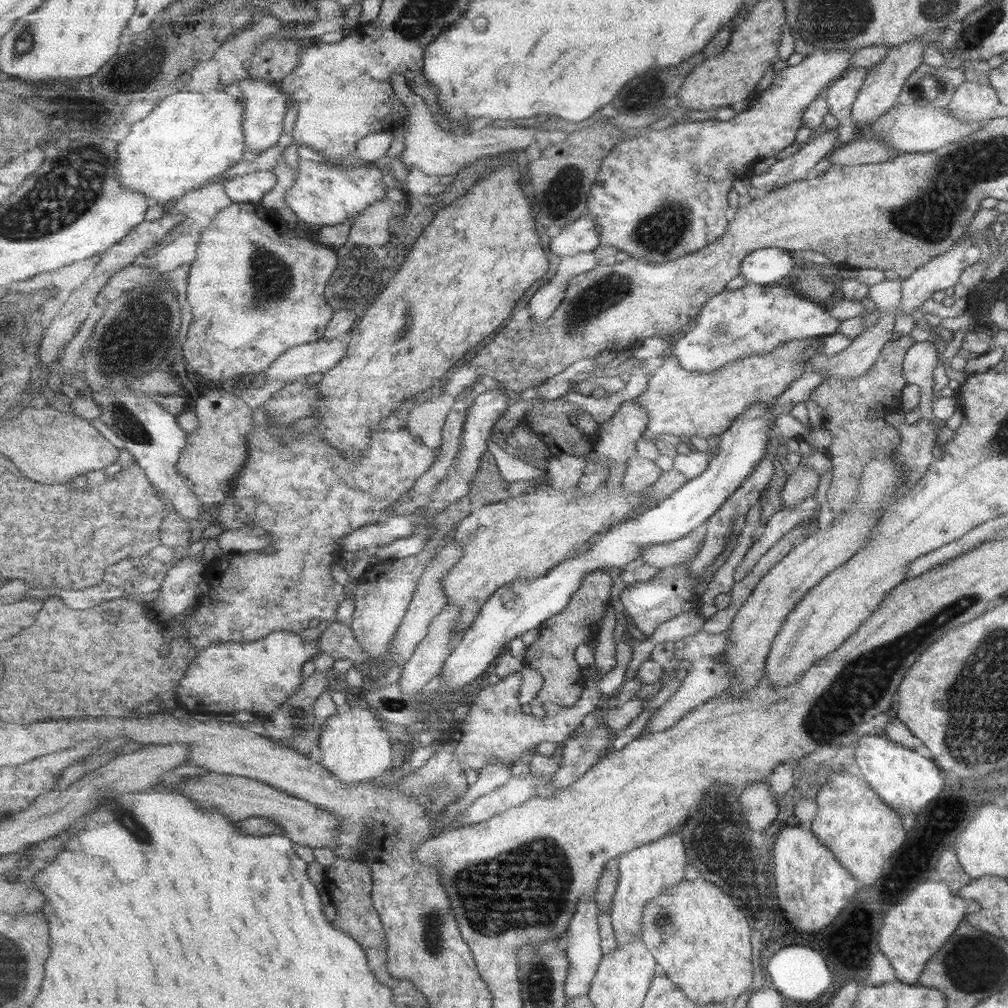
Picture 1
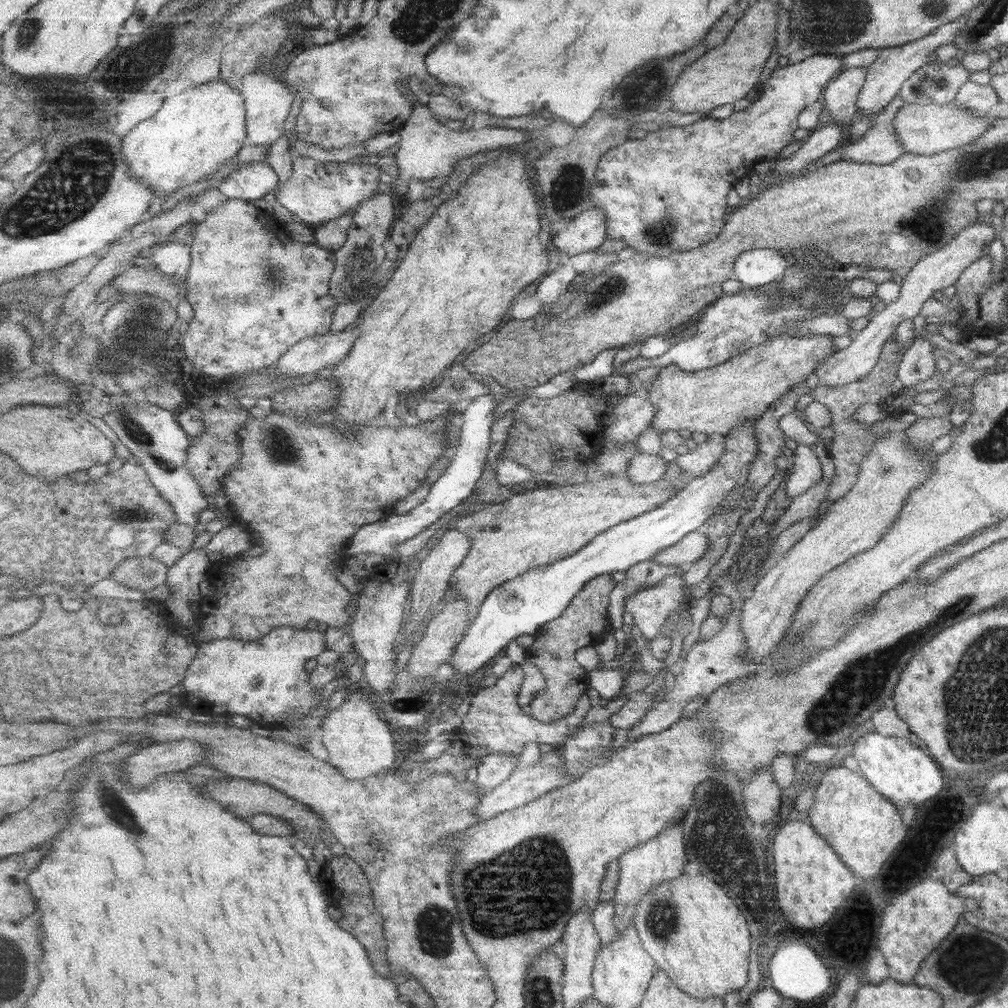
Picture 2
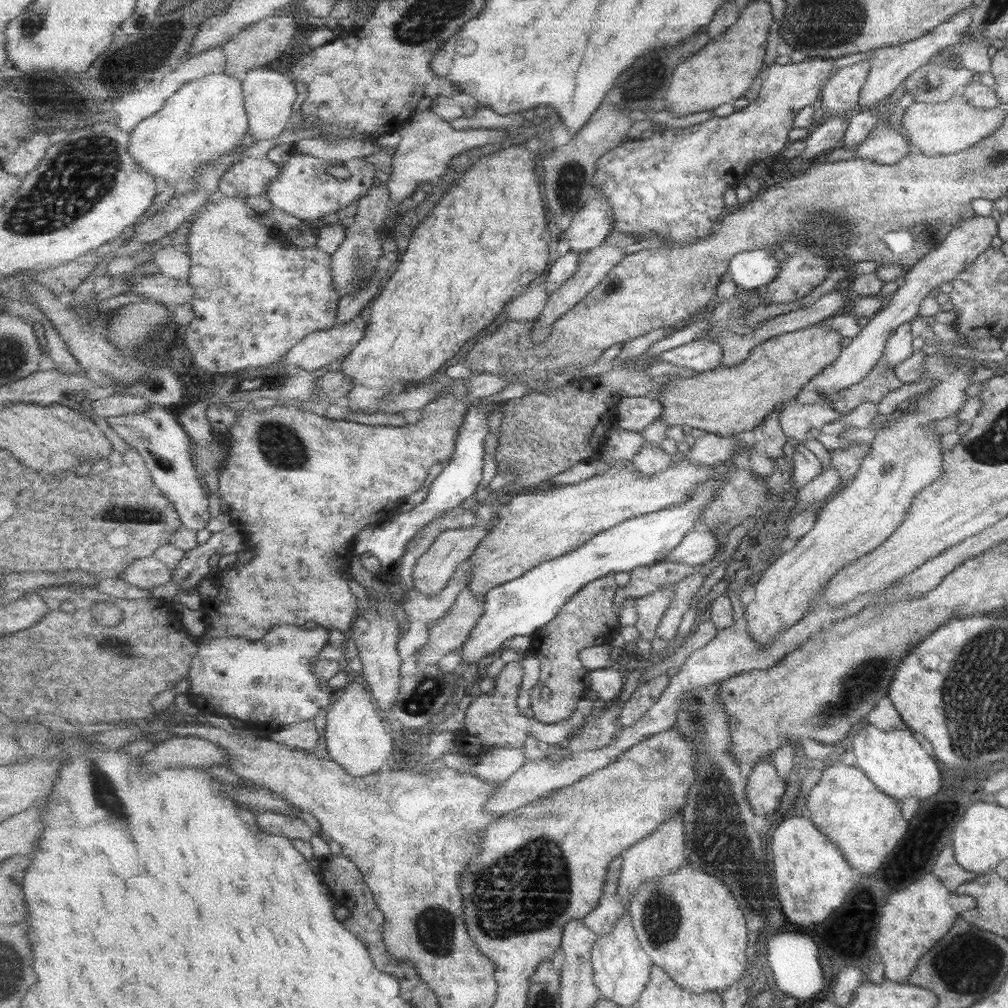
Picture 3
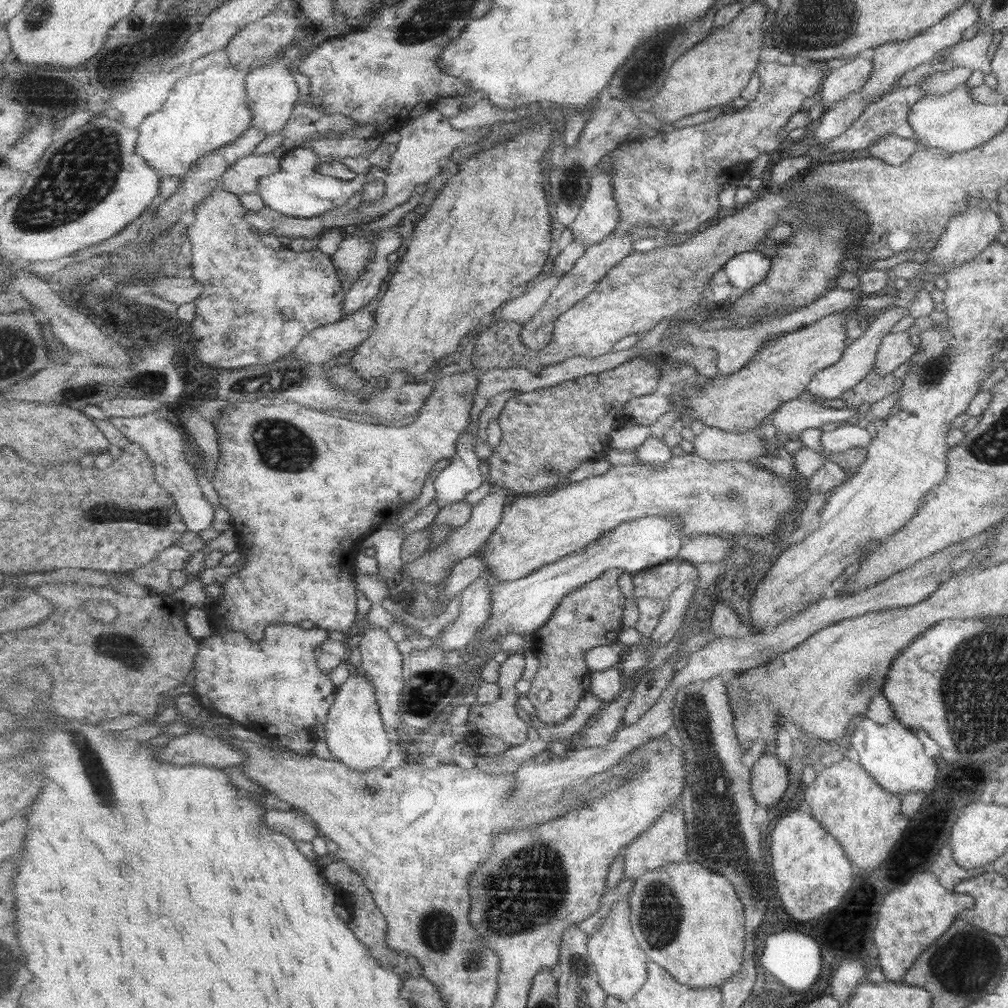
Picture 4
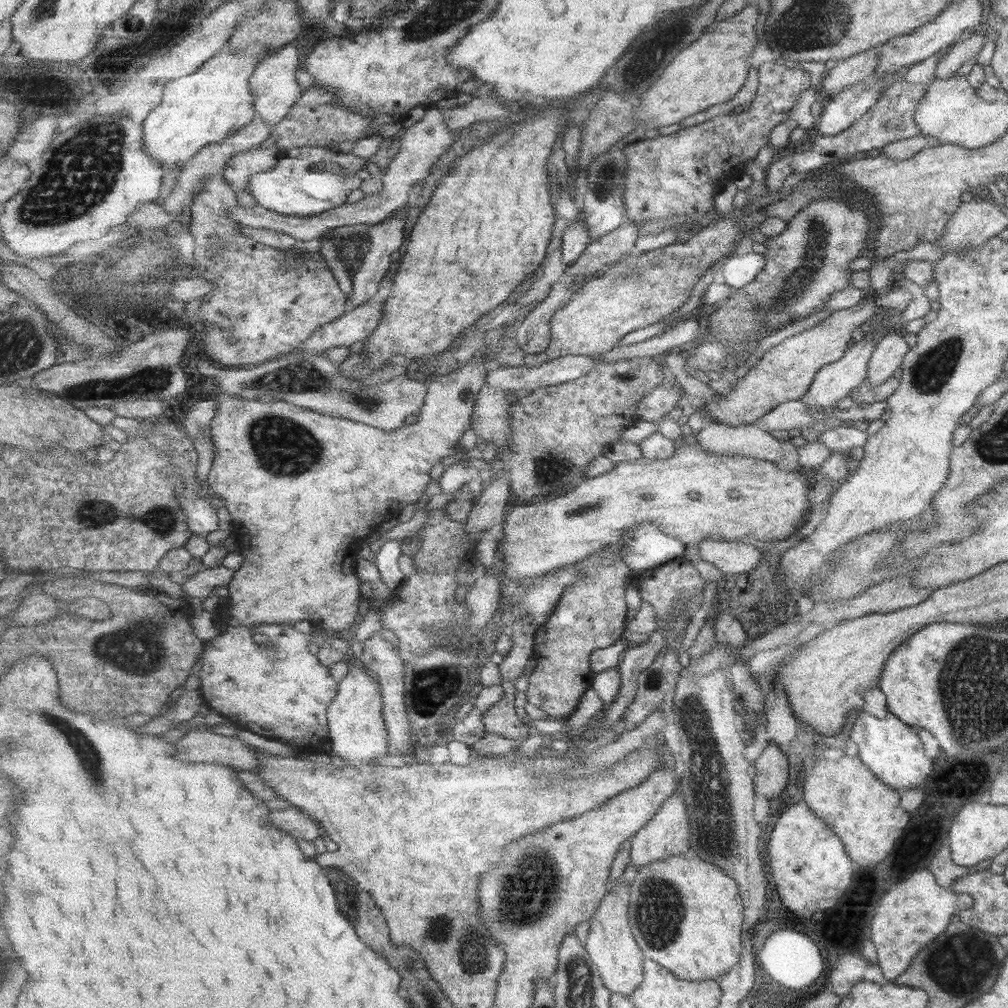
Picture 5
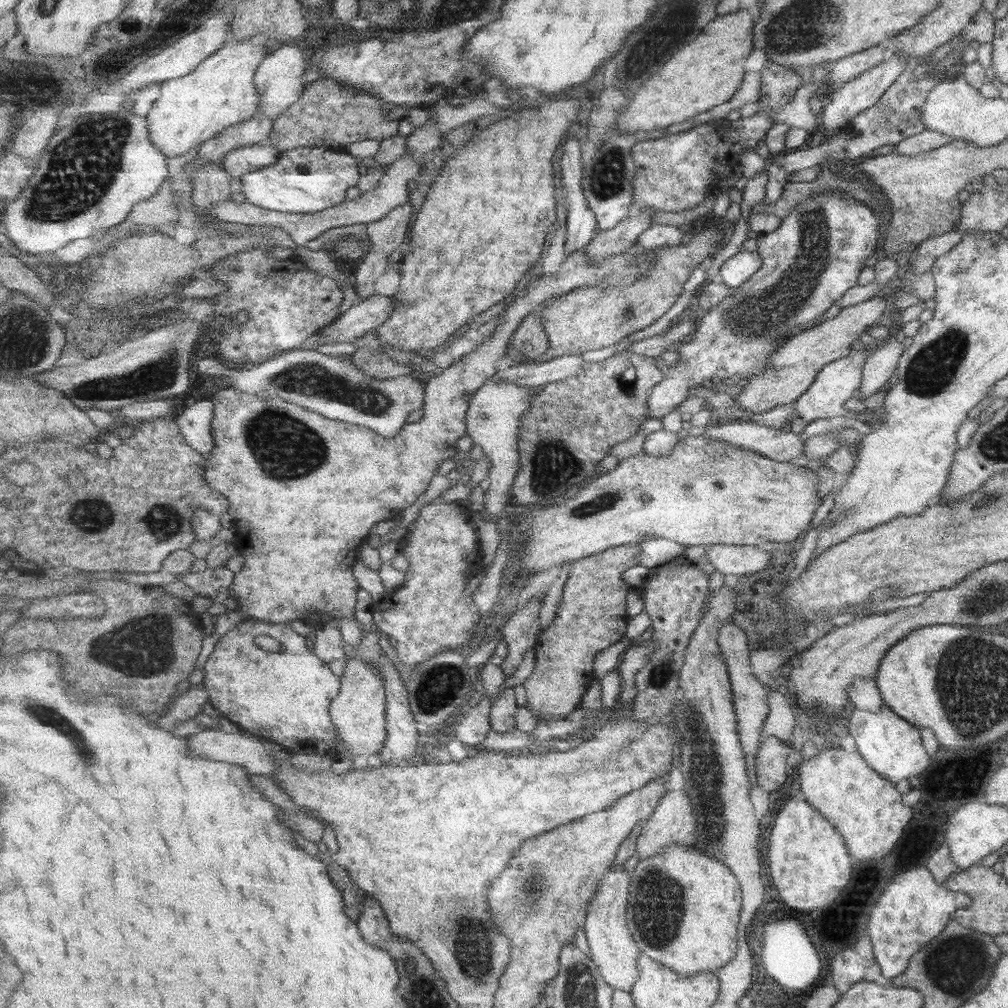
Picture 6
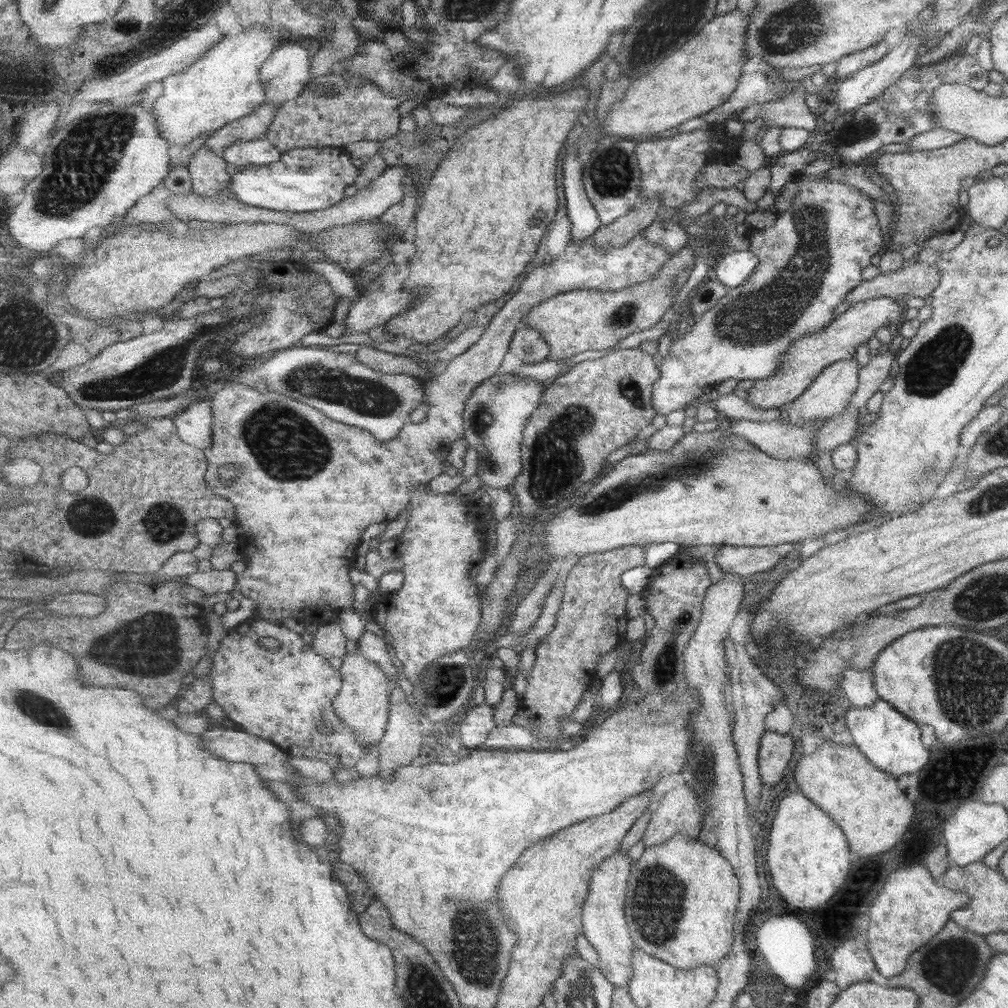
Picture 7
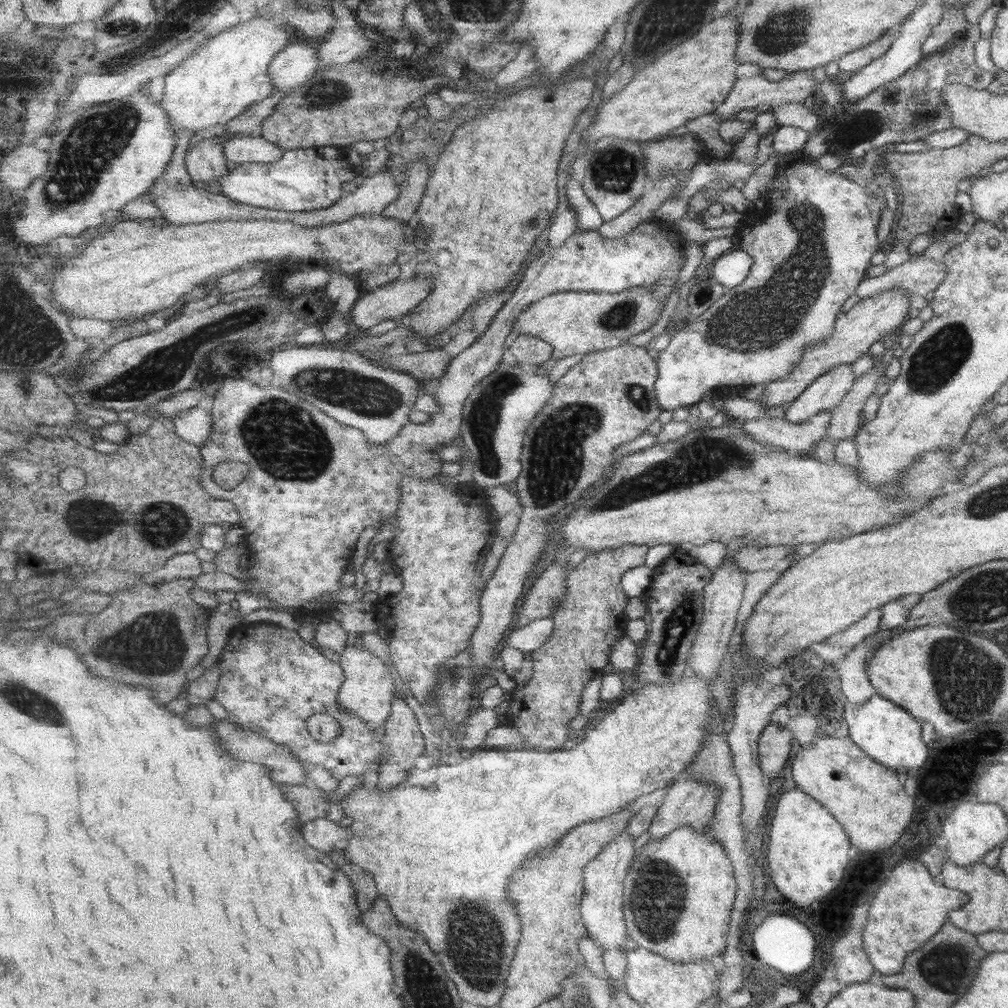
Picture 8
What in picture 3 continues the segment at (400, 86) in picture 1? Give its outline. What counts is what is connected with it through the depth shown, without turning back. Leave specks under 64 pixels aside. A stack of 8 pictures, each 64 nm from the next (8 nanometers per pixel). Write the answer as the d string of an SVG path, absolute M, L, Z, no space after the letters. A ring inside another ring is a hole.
M431 108L424 112L418 112L414 118L409 119L398 130L403 136L403 142L392 160L393 165L389 170L391 178L387 184L392 194L393 207L406 204L411 196L414 196L414 192L420 189L420 185L433 184L440 177L445 176L449 172L450 163L456 161L462 152L490 143L502 143L509 138L506 132L496 129L458 130L451 121L446 120Z

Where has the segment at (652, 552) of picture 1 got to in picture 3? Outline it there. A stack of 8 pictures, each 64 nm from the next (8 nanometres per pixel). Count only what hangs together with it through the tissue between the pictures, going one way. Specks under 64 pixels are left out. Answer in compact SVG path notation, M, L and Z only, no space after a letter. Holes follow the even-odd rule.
M694 530L665 560L699 566L712 561L720 552L720 541L708 530Z

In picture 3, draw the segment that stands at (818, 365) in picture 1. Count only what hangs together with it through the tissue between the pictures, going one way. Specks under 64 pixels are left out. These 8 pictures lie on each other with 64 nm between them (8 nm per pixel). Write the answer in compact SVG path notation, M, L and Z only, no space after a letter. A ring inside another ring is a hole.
M974 213L971 218L954 224L948 231L946 239L910 268L905 277L904 286L897 288L890 302L869 318L868 324L861 329L858 336L855 336L852 342L842 349L838 360L811 378L809 387L817 393L836 394L840 390L858 384L881 360L886 339L896 329L918 316L920 302L928 296L929 291L939 288L941 283L951 283L966 265L974 262L982 251L990 247L992 238L998 234L998 222L996 215L978 216Z

